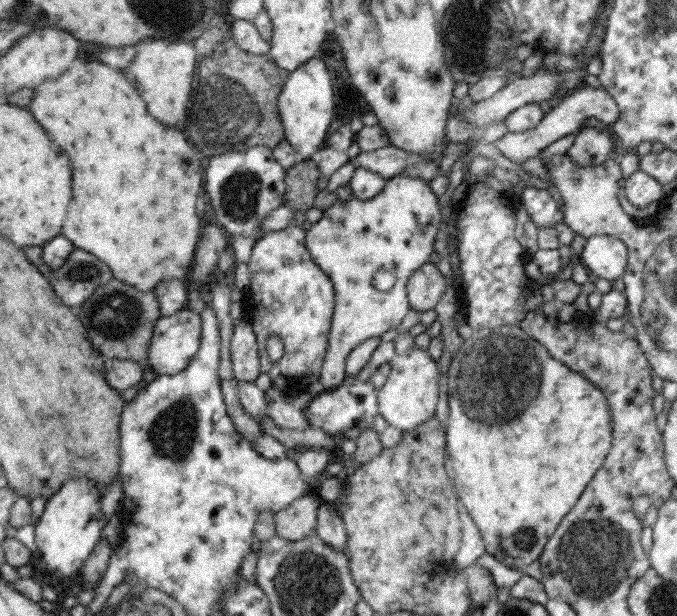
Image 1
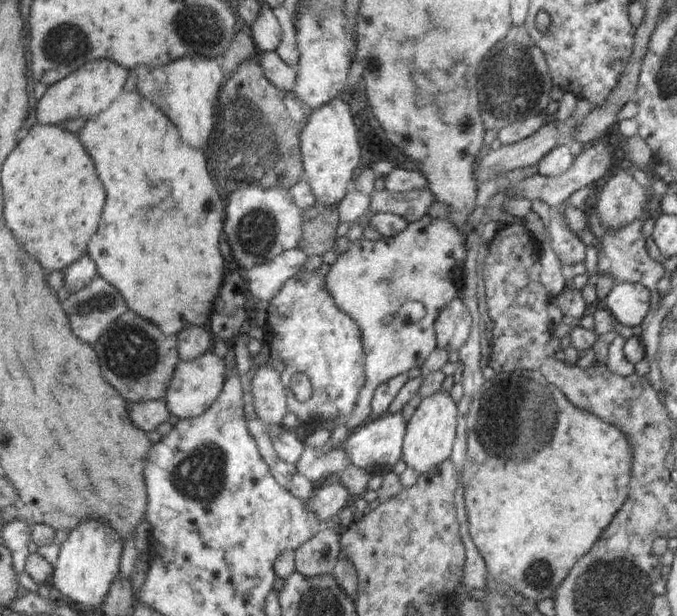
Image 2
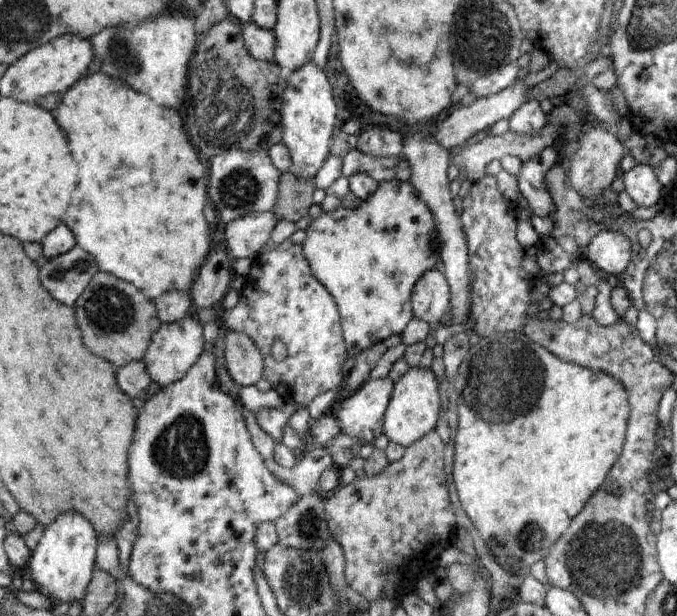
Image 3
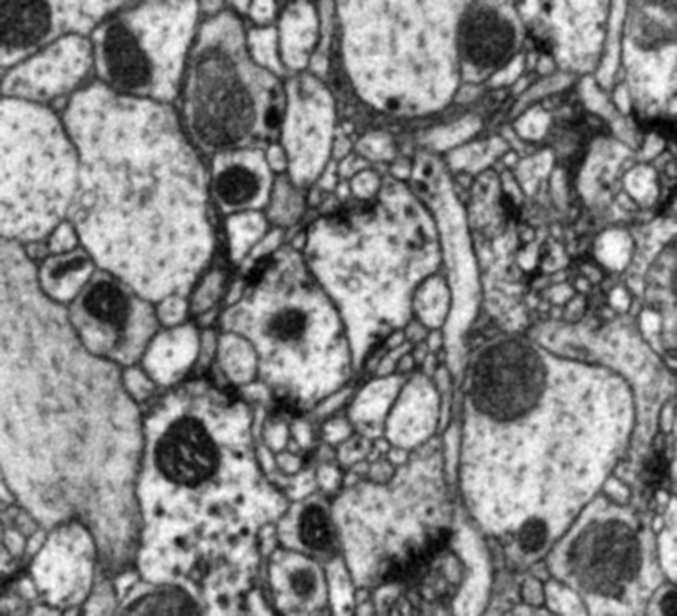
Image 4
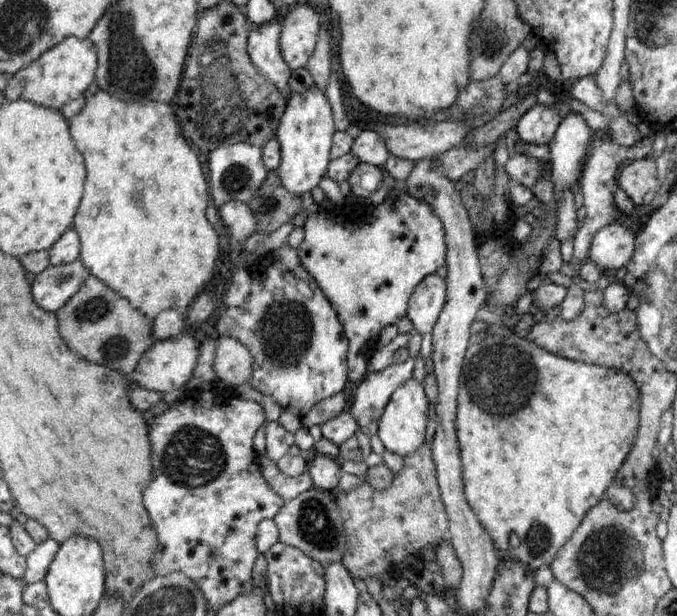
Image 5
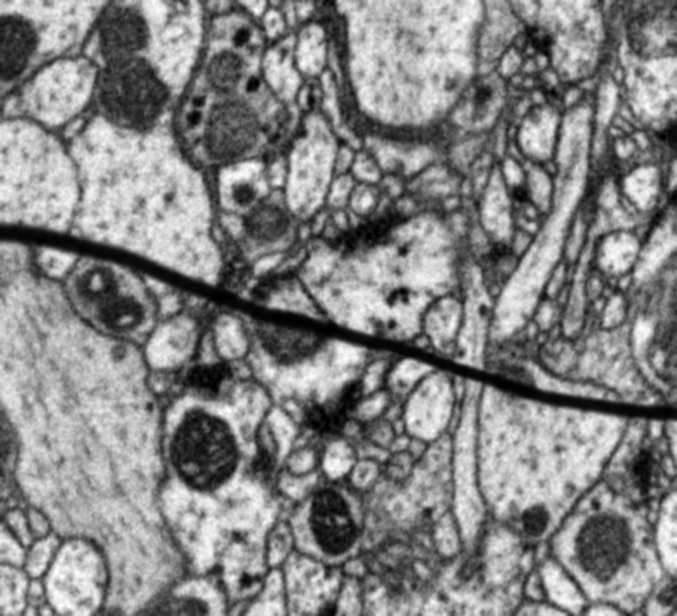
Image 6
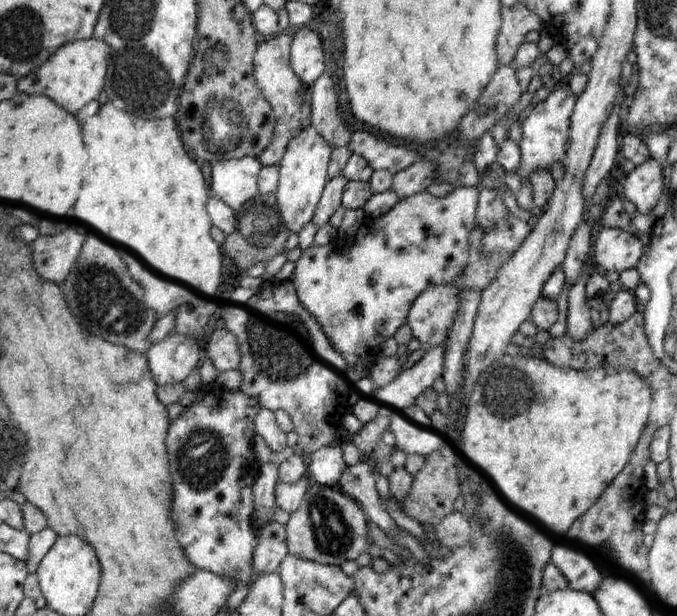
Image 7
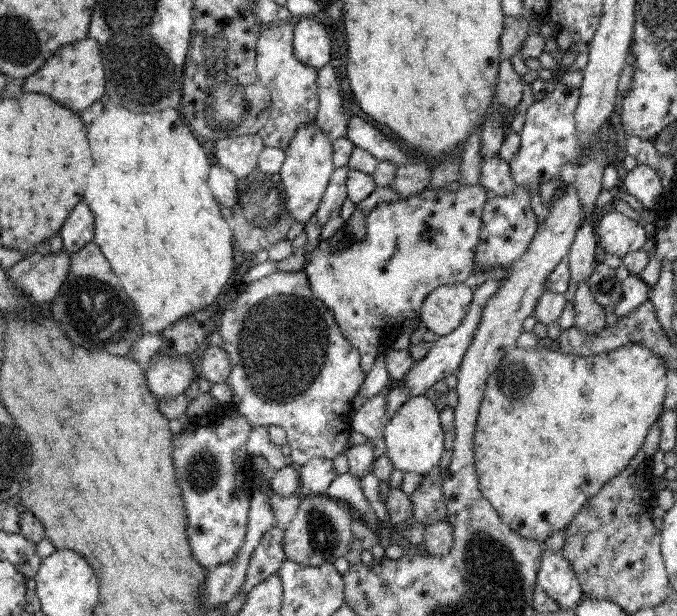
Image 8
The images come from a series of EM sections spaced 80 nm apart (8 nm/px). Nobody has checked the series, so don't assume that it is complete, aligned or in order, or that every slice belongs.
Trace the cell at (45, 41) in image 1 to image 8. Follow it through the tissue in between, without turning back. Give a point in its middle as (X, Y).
(75, 77)

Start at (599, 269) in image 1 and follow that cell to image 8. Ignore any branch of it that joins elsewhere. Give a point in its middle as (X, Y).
(619, 235)

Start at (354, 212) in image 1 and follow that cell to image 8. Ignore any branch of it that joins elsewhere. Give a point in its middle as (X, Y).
(413, 246)

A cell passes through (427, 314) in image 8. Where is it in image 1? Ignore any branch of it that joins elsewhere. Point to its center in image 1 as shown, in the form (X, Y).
(426, 290)

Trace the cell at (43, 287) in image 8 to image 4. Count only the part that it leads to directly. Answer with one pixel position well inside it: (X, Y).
(66, 275)

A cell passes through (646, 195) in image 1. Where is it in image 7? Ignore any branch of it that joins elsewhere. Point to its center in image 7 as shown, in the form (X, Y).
(643, 187)

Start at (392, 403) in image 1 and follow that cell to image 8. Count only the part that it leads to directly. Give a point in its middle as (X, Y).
(414, 438)

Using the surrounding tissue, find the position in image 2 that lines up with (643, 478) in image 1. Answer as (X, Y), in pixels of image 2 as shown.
(660, 522)

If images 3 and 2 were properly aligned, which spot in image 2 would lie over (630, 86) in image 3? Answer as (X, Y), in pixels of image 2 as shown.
(661, 132)

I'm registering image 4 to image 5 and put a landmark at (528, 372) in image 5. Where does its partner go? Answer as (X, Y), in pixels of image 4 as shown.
(537, 372)

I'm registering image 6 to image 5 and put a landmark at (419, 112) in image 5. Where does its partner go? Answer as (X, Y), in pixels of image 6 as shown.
(414, 117)

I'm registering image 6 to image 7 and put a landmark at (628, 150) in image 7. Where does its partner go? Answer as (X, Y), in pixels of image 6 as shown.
(624, 154)

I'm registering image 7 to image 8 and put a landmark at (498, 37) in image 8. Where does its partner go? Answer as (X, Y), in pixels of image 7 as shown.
(499, 37)

